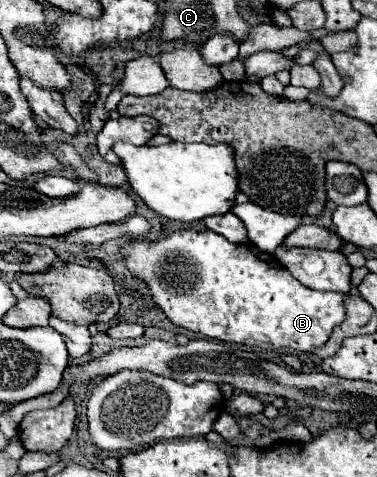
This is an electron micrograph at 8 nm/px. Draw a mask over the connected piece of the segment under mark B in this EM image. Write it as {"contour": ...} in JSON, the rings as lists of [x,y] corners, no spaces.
{"contour":[[[180,229],[180,231],[174,231],[170,233],[168,237],[162,237],[158,241],[146,241],[146,239],[134,239],[126,245],[122,245],[120,249],[124,261],[126,261],[126,267],[128,271],[142,279],[148,289],[150,289],[150,295],[152,295],[152,301],[158,309],[164,311],[164,315],[176,325],[176,327],[182,327],[182,329],[188,329],[188,331],[194,331],[194,333],[202,333],[204,337],[210,337],[210,339],[220,339],[220,341],[228,341],[228,343],[242,343],[242,345],[248,345],[248,347],[260,347],[260,349],[292,349],[292,351],[298,351],[298,353],[314,353],[318,347],[322,347],[332,329],[336,325],[340,325],[344,319],[346,319],[346,309],[344,309],[344,299],[348,299],[348,293],[322,293],[322,291],[314,291],[314,289],[308,289],[304,287],[298,279],[294,279],[272,255],[264,255],[264,251],[260,251],[256,245],[252,243],[230,243],[226,241],[224,237],[216,235],[214,231],[210,229]]]}

